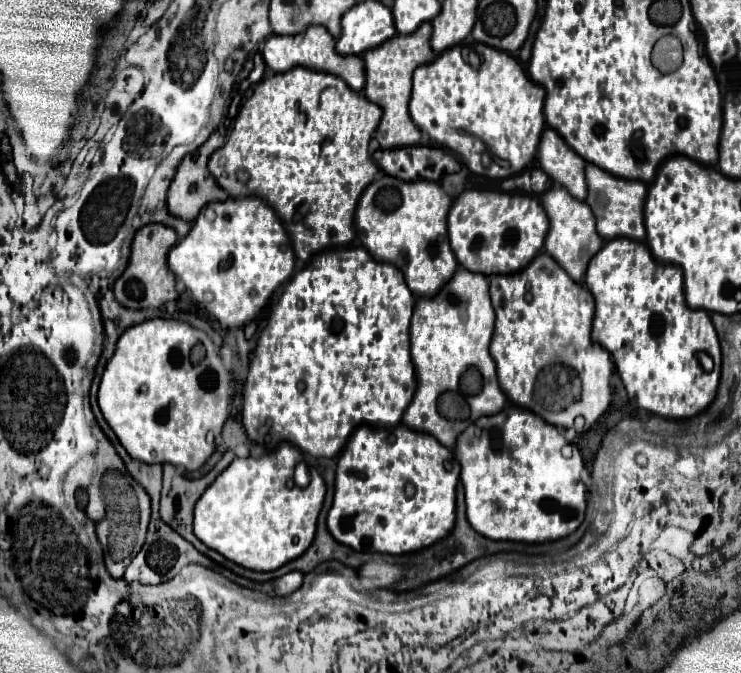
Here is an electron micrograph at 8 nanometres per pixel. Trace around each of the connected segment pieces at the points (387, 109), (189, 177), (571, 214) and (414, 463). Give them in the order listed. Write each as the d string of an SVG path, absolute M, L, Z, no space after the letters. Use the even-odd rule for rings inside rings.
M431 22L421 24L413 34L407 36L393 36L391 40L383 42L379 48L373 48L363 54L365 60L365 96L379 104L383 110L381 124L375 132L375 138L381 148L399 148L399 146L413 146L421 142L421 130L413 124L409 116L409 96L411 96L411 78L417 66L429 64L435 58L435 52L429 44L431 38Z
M213 132L211 138L207 138L207 142L203 146L199 146L199 150L191 152L191 154L187 154L187 158L183 158L183 162L179 164L177 174L175 174L173 182L171 182L169 196L167 196L167 204L169 204L171 214L175 214L175 216L179 216L179 218L183 218L187 222L193 222L199 216L199 212L201 212L201 208L205 204L209 204L211 200L225 200L229 196L225 190L221 190L219 186L215 186L215 180L211 180L211 174L207 170L209 156L217 148L221 148L223 142L225 142L225 138L219 132Z
M559 186L543 194L543 208L549 216L549 234L545 240L545 252L551 254L575 282L581 282L587 270L587 262L603 248L603 238L595 230L595 216L591 208L585 202L571 198L571 194Z
M403 424L379 428L379 426L361 426L351 434L341 458L337 462L335 476L335 498L327 516L327 528L331 536L363 552L385 552L385 554L409 554L433 546L441 538L449 536L455 526L455 486L459 482L459 462L453 456L453 450L439 444L431 434L411 430ZM411 482L415 494L407 498L405 486Z

